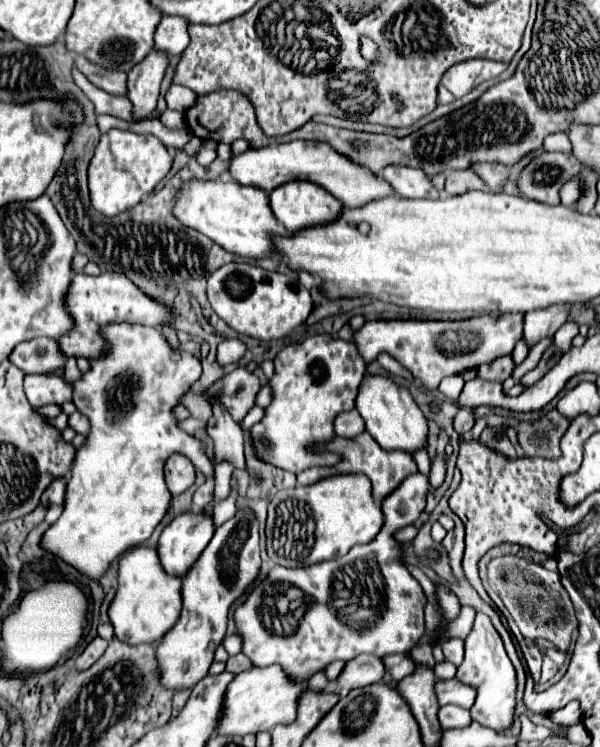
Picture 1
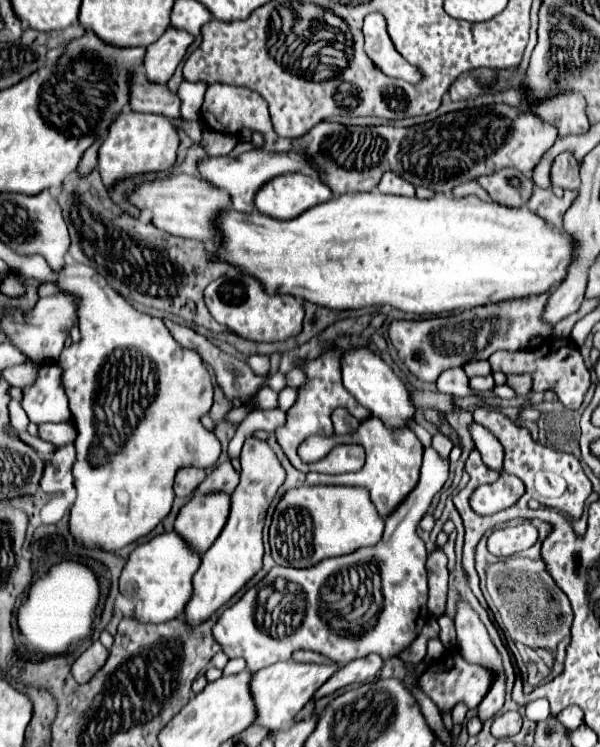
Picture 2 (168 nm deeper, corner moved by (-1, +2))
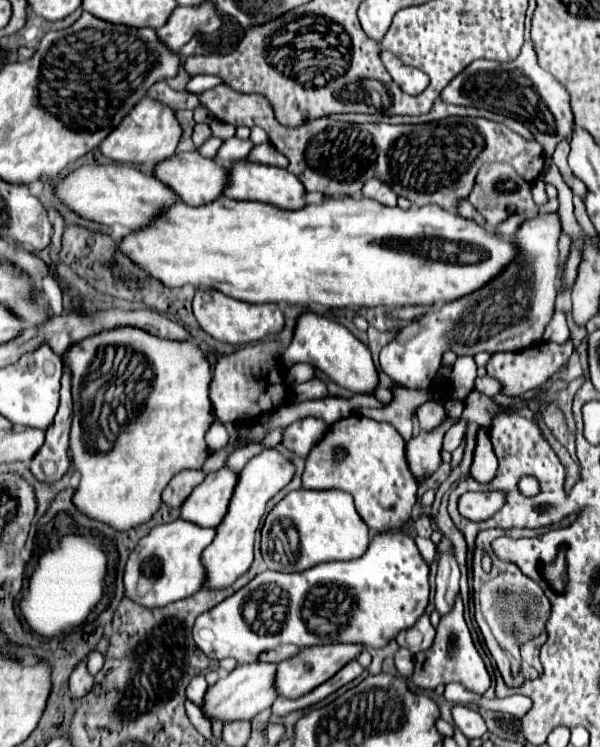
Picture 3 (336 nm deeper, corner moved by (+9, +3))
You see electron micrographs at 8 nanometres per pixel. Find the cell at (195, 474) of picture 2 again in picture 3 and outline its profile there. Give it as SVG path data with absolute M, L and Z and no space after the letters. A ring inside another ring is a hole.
M184 470L182 474L176 474L176 478L166 486L162 494L162 502L170 508L180 508L202 480L204 474L200 470Z

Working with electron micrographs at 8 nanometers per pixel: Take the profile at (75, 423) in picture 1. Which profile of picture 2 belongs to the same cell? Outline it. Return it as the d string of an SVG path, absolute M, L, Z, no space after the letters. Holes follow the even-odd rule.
M70 421L44 423L44 425L38 425L38 431L40 431L40 439L50 441L50 443L54 443L58 447L74 443L74 439L76 439L76 429L74 429L74 425Z

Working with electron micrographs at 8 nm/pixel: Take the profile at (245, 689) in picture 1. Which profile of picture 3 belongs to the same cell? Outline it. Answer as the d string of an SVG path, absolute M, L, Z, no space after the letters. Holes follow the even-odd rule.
M322 644L322 646L302 648L296 656L278 664L278 674L276 674L276 682L274 682L276 690L280 696L300 698L300 696L312 692L316 686L330 680L340 668L344 668L348 662L356 660L362 652L364 652L362 644Z

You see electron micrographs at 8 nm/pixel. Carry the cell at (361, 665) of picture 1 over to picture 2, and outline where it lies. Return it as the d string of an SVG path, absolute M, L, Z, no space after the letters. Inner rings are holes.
M372 653L372 655L366 655L366 657L360 657L360 659L354 659L350 663L346 663L344 667L340 667L332 679L328 679L328 683L324 683L324 687L320 687L320 691L316 691L316 699L320 697L326 697L350 683L364 683L366 679L374 677L378 671L382 669L382 657Z

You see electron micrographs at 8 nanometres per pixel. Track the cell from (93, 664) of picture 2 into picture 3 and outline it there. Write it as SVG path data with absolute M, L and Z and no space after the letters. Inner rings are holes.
M86 662L78 664L78 668L74 668L74 672L70 676L70 696L74 700L82 698L84 694L88 694L92 690L92 684L94 684L94 678L88 674Z

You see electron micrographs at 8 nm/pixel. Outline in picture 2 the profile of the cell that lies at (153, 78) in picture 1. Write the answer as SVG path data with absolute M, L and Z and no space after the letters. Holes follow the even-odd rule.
M168 27L166 33L156 43L148 45L142 61L142 69L148 81L156 85L166 85L192 41L194 37L188 35L186 31Z

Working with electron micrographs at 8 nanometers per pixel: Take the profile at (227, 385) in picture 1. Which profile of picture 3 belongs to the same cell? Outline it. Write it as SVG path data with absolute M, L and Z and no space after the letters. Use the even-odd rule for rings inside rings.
M264 450L260 456L252 458L246 468L240 472L238 486L234 490L234 498L230 500L228 514L224 516L222 524L216 528L216 538L210 548L204 550L204 562L206 562L206 586L222 588L230 586L238 576L242 576L252 562L252 544L254 544L254 532L258 530L258 524L266 512L266 502L274 498L290 480L294 478L294 464L282 456L276 450Z

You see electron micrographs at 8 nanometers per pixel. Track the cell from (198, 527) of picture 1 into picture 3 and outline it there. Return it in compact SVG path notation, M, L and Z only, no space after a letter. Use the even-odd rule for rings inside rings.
M228 466L210 472L200 486L188 496L188 500L180 508L180 516L198 522L200 526L218 526L228 512L230 498L238 484L238 472Z

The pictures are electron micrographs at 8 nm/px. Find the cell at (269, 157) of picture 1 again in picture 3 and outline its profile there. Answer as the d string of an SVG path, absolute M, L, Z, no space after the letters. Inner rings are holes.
M182 152L182 154L174 154L168 160L162 160L154 166L152 170L154 178L158 178L160 182L164 182L182 202L190 204L190 206L198 206L198 204L206 204L212 202L212 198L222 196L222 180L226 180L226 168L216 164L210 158L204 158L202 154L194 152Z

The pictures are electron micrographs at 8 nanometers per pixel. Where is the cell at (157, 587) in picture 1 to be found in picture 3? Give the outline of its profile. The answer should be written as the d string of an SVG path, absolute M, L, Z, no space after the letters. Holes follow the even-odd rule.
M182 518L152 528L128 558L124 572L126 596L134 598L134 602L142 602L142 606L166 606L202 590L206 582L202 552L210 546L214 536L216 528L202 528Z

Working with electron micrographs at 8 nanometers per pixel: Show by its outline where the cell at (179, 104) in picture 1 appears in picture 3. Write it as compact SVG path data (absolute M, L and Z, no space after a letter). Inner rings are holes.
M194 76L194 78L188 82L186 90L188 90L188 92L194 92L194 94L202 94L204 90L210 90L210 88L214 88L214 86L220 86L220 84L224 84L224 82L222 82L222 78L218 78L218 76Z

